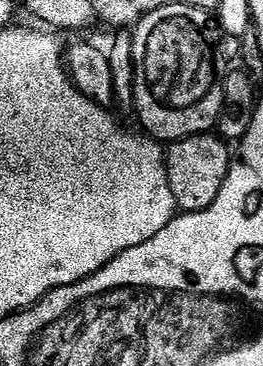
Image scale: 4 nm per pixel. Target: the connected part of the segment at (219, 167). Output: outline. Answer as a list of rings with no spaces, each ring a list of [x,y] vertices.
[[[211,132],[173,141],[167,146],[166,160],[170,191],[174,191],[176,207],[180,213],[206,211],[206,207],[210,207],[210,203],[218,199],[218,191],[222,191],[234,160],[233,154],[228,154],[227,148],[229,149],[229,146]]]

